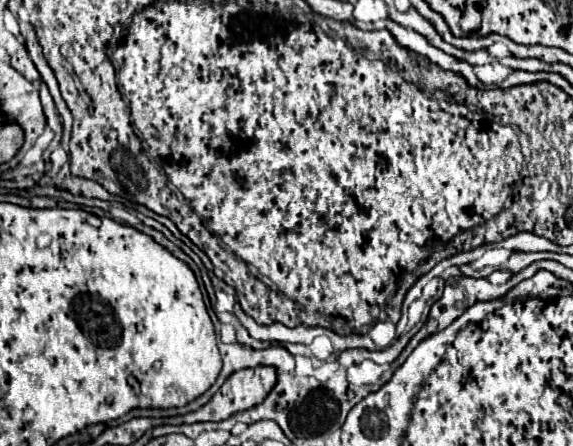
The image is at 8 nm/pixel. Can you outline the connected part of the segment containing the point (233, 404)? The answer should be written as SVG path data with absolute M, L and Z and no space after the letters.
M255 366L255 368L239 370L225 380L225 384L215 392L215 396L205 406L201 406L195 412L189 412L185 416L173 416L169 424L193 424L193 422L207 422L207 420L215 420L215 422L227 420L229 416L233 416L237 412L243 412L243 410L249 410L249 408L261 404L265 400L265 396L269 394L269 390L273 390L275 384L277 384L277 368L275 366Z

